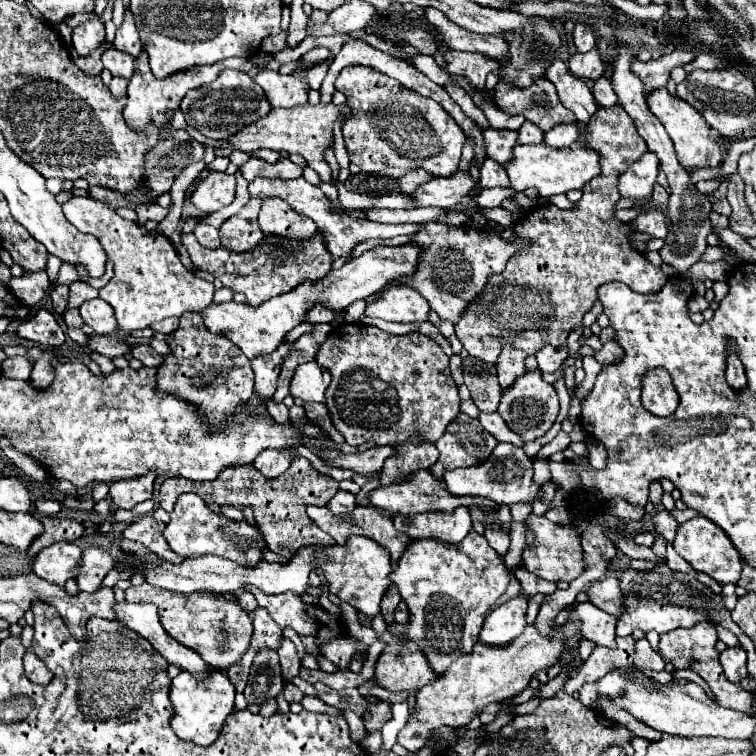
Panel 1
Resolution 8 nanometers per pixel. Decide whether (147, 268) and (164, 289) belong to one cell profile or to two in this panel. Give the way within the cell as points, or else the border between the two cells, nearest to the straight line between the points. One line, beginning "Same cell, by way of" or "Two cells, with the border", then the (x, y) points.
Same cell, by way of (161, 288)

